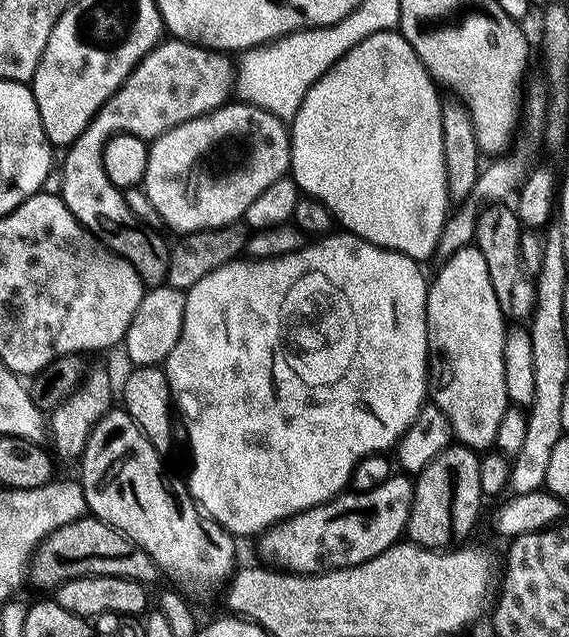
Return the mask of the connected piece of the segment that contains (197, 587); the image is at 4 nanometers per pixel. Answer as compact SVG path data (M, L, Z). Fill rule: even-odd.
M113 409L100 418L98 425L94 425L86 441L84 454L78 460L80 466L78 486L84 491L91 518L101 519L106 525L118 529L118 533L134 541L134 545L143 549L163 574L165 571L174 582L181 583L176 585L181 588L189 587L192 591L208 591L216 586L219 588L237 566L237 540L229 535L225 527L218 525L201 512L193 501L192 494L188 492L187 482L183 478L175 479L164 468L164 463L165 456L154 449L146 433L138 429L138 425L127 411Z

